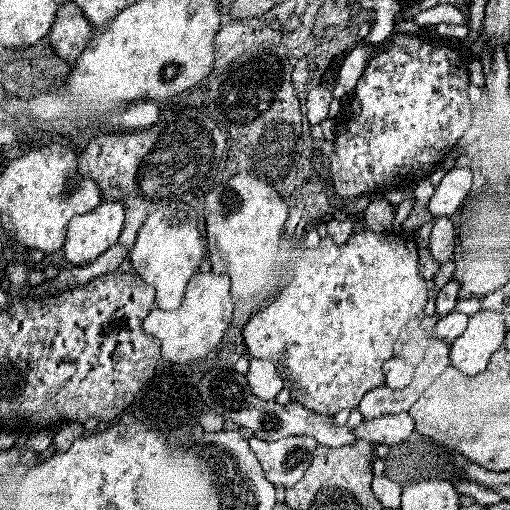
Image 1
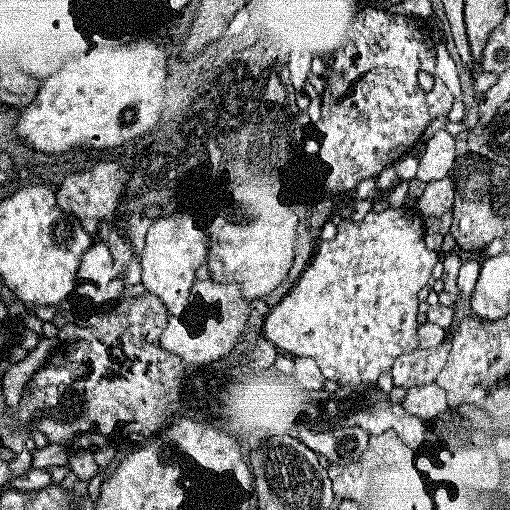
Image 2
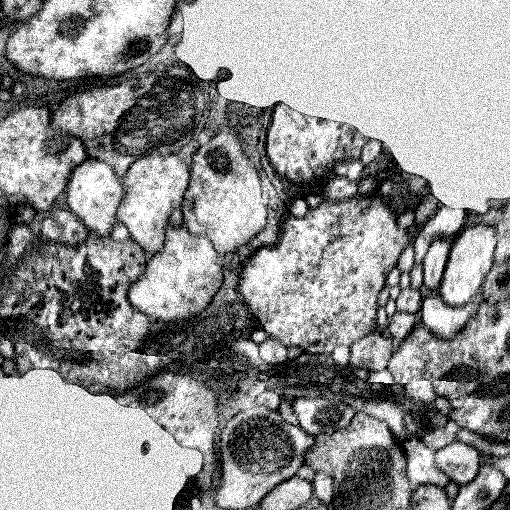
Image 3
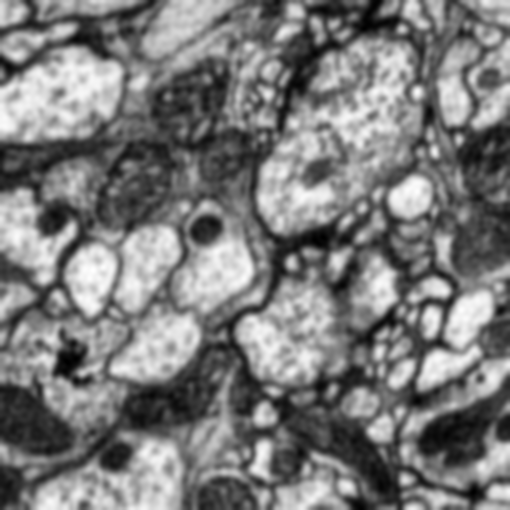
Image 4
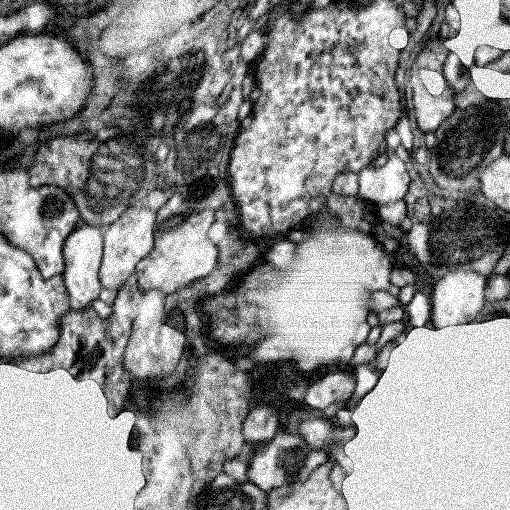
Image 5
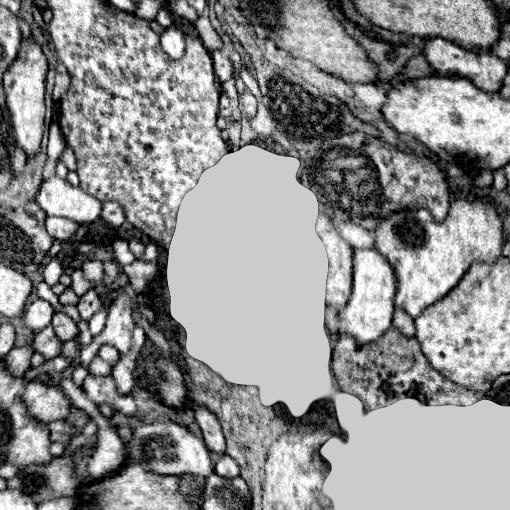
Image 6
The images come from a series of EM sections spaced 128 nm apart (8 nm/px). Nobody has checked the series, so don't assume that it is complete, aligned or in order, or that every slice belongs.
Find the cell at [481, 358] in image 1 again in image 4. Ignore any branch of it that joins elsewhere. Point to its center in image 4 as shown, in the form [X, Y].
[470, 313]

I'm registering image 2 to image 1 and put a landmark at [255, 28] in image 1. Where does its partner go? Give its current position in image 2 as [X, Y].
[220, 48]

